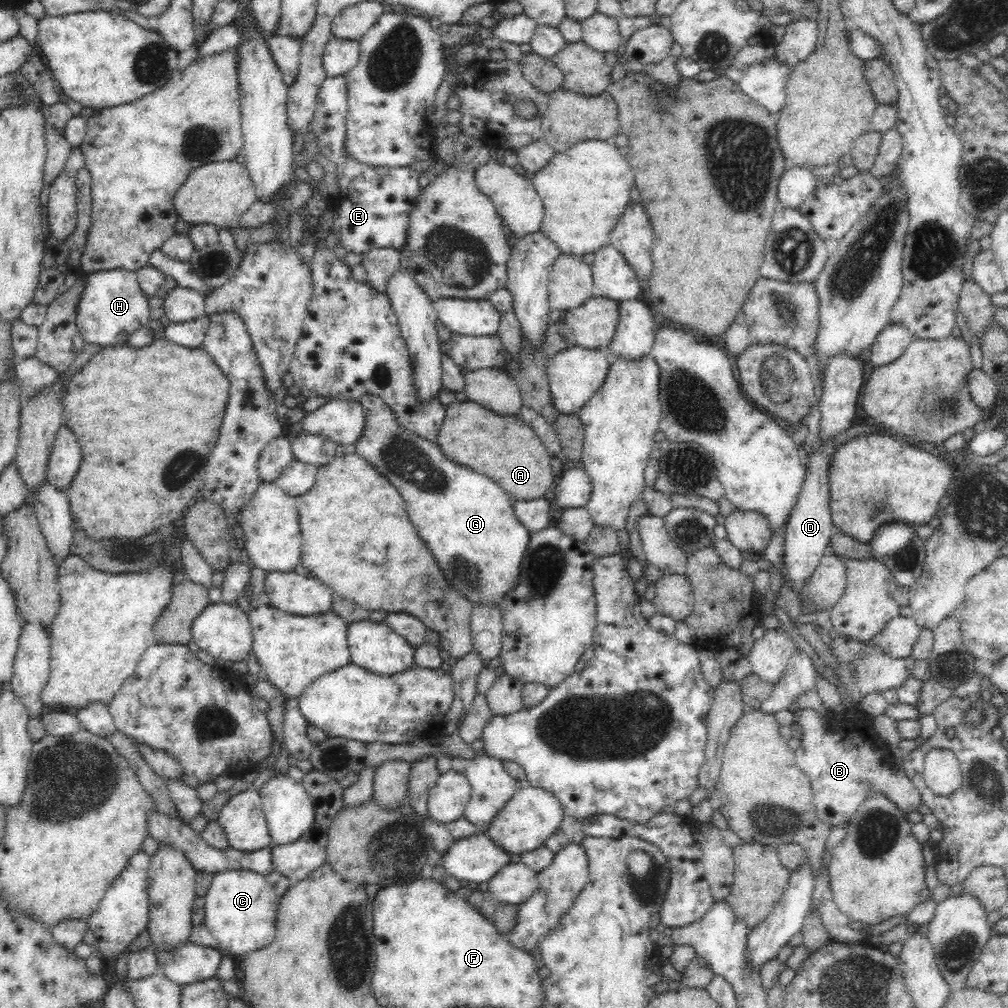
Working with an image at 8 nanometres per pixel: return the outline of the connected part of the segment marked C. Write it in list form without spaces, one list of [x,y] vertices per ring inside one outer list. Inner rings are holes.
[[[224,870],[212,875],[212,882],[204,894],[204,920],[212,937],[219,943],[219,949],[230,956],[243,956],[248,950],[256,950],[268,946],[276,934],[276,910],[278,898],[274,895],[272,886],[263,874],[253,870]]]

